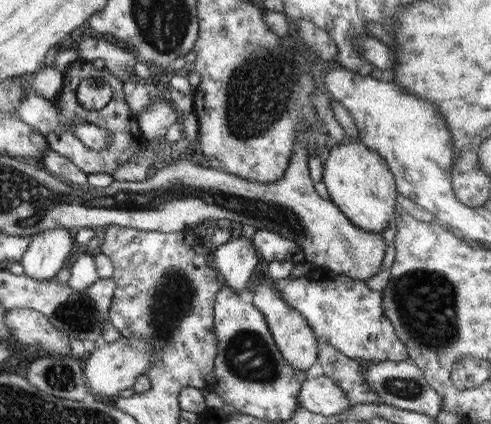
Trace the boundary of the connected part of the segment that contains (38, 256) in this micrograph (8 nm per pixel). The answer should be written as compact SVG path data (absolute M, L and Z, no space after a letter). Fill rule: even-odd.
M52 228L31 235L31 242L19 261L26 276L36 280L51 280L66 265L74 249L70 228Z

